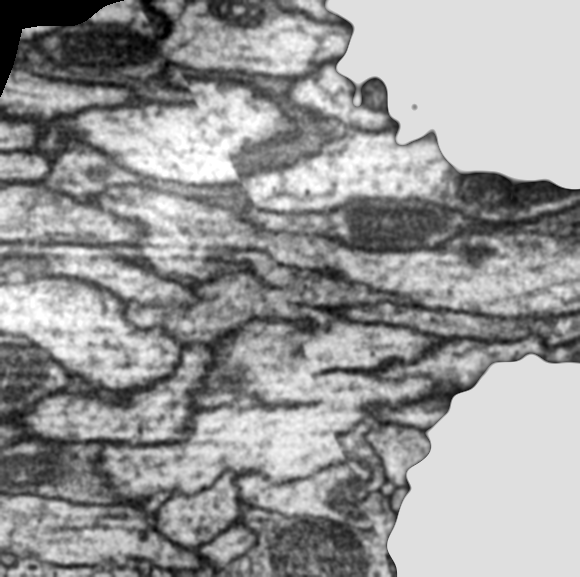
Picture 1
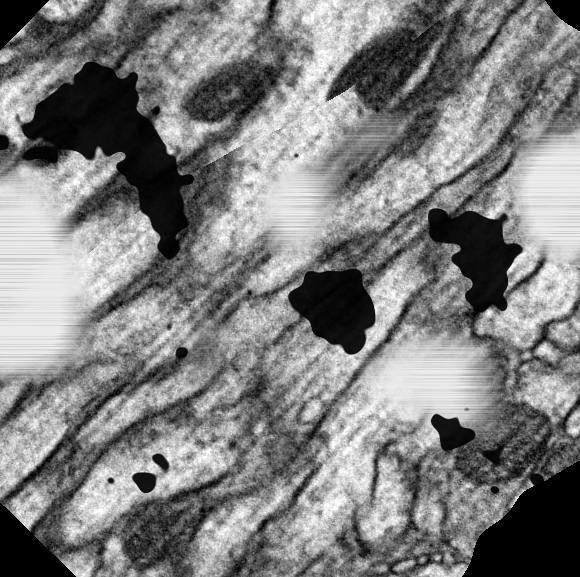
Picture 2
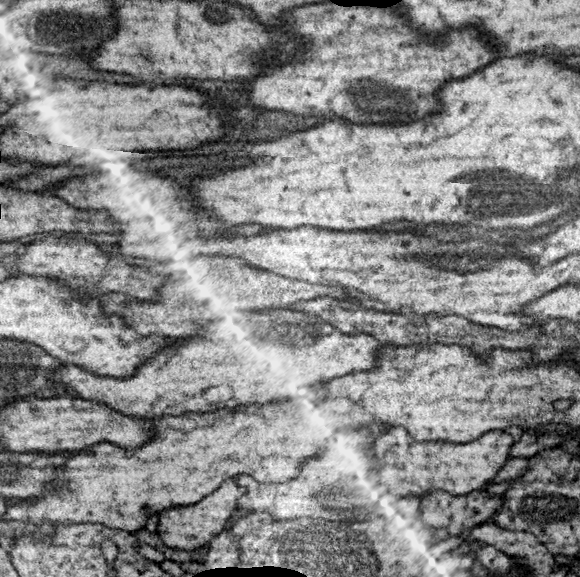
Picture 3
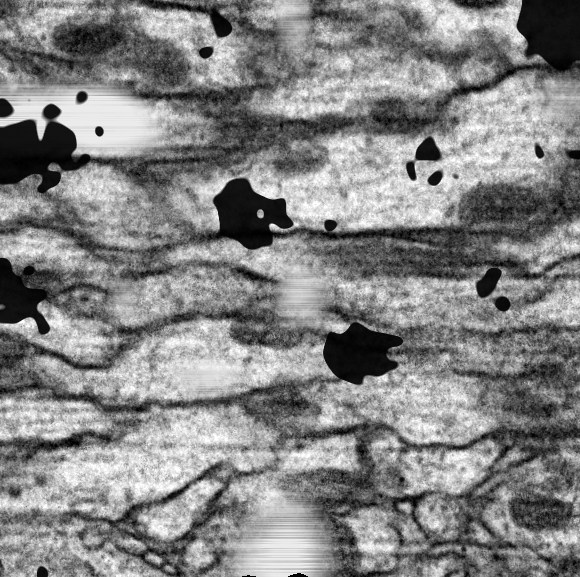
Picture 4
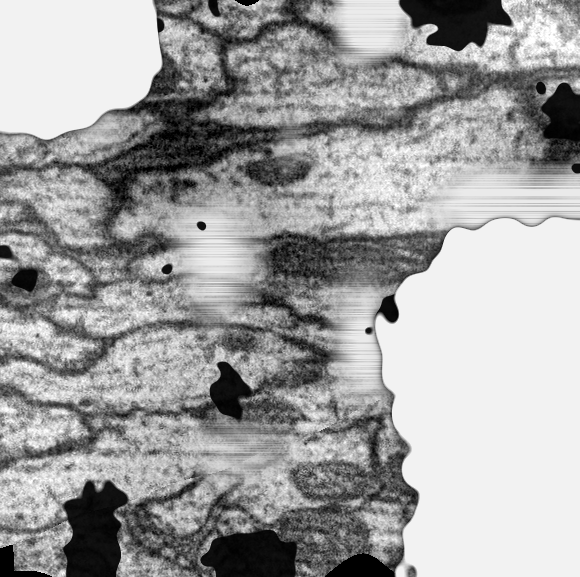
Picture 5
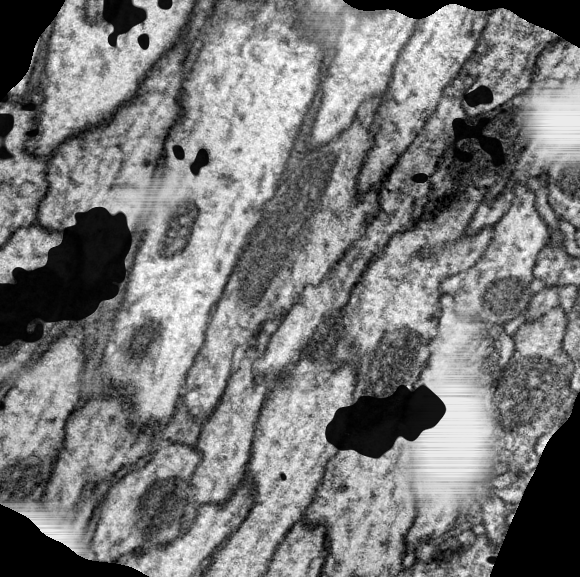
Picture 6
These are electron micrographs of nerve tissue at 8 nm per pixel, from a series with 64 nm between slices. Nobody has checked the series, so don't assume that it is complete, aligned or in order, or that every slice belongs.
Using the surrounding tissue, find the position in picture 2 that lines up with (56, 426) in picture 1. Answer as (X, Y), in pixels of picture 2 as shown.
(225, 538)

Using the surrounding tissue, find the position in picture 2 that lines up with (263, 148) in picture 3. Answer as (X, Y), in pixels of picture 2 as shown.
(205, 194)

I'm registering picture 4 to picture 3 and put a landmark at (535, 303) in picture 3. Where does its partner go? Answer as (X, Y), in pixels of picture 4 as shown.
(528, 308)

